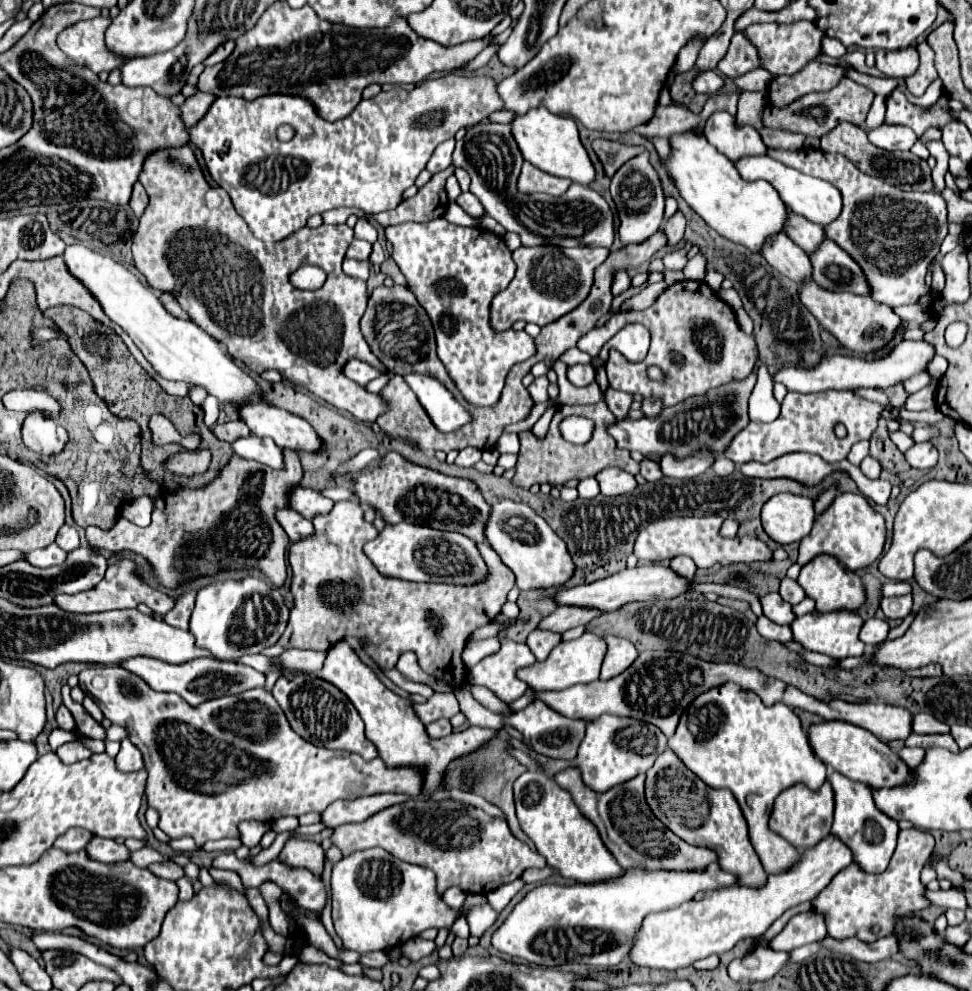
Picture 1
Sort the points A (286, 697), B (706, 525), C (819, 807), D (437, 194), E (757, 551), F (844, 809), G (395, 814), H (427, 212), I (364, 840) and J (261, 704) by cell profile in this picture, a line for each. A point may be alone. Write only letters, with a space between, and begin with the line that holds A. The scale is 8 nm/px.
A
B E
C
D H
F
G I
J

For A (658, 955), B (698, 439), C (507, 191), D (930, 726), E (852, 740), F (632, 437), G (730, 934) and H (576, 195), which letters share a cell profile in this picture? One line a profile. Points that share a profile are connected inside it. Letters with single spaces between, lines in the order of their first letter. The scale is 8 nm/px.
A G
B F
C H
D
E

